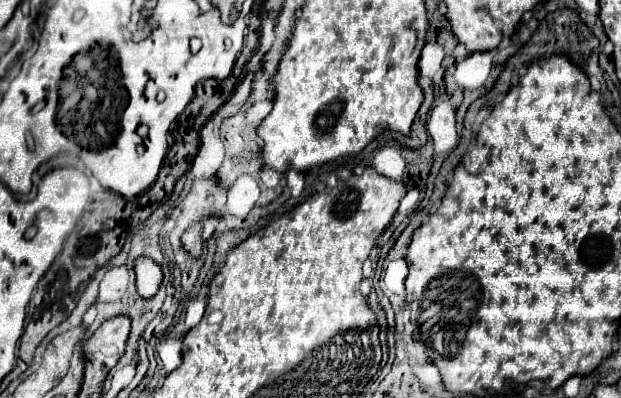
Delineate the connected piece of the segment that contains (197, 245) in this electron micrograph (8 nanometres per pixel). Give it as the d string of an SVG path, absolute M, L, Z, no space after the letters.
M199 228L187 230L187 232L183 234L181 242L183 242L183 246L185 246L193 256L199 256L199 252L201 252L201 232L199 232Z

